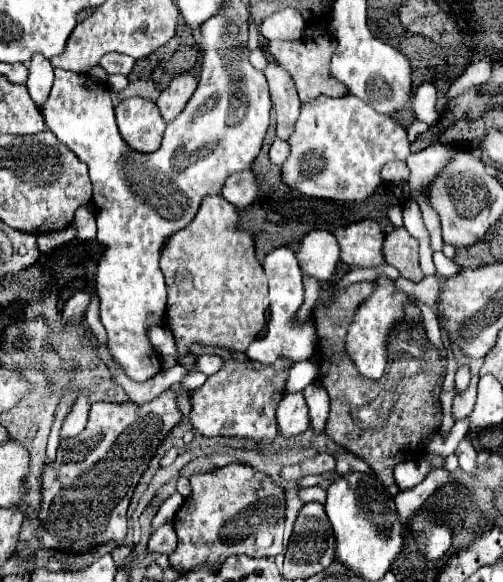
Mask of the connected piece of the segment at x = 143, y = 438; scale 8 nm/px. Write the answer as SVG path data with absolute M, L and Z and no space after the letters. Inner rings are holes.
M164 391L150 403L134 405L128 403L94 403L86 429L74 437L66 437L60 441L58 455L52 463L42 465L40 475L40 511L38 511L38 529L36 537L42 549L64 551L84 555L94 551L94 547L120 541L126 537L126 509L132 497L132 491L148 467L150 457L154 455L158 443L168 435L168 431L182 421L182 415L176 407L174 395ZM70 453L86 453L80 461L70 461Z

